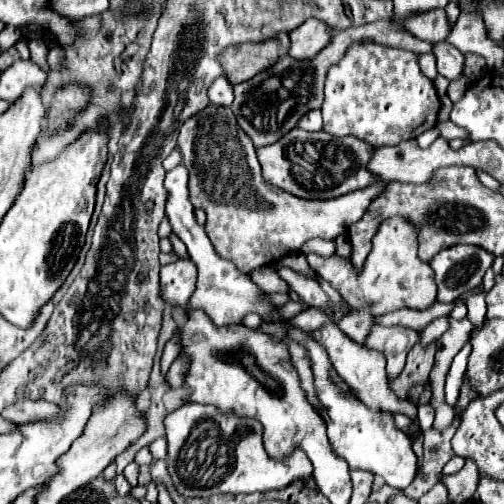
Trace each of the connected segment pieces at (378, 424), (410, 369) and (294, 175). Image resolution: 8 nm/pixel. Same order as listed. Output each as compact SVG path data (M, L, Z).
M297 328L289 330L289 336L297 340L299 344L303 344L309 350L309 358L313 362L313 372L315 372L315 386L319 392L319 400L323 404L321 416L327 424L327 438L331 442L331 448L337 456L341 456L349 468L361 468L367 470L375 476L381 476L385 480L385 484L389 484L391 488L397 490L405 490L415 474L417 474L417 456L411 450L411 440L409 436L395 428L393 422L393 414L389 412L371 412L365 410L365 404L357 398L357 394L343 394L343 390L331 382L329 378L329 358L325 354L325 350L321 350L321 346L317 346L317 342L313 342L313 338L309 338L309 332L301 332Z
M415 344L409 354L403 372L391 380L391 388L399 398L407 398L407 392L415 384L423 384L429 380L429 372L433 368L433 356L435 356L435 344L429 344L427 348L421 348Z
M293 128L279 142L259 148L257 158L261 162L265 182L275 188L305 200L329 200L365 188L373 182L373 174L365 170L365 162L369 162L371 152L373 146L365 146L359 138L333 138L323 130L305 132L301 128Z

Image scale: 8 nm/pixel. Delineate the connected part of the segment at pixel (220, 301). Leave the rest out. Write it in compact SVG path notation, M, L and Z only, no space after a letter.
M177 166L171 172L167 172L165 176L165 190L167 190L167 210L165 216L169 218L169 224L173 228L173 234L179 236L179 240L187 246L191 260L195 262L195 266L199 268L199 278L197 278L197 290L193 294L193 300L185 306L185 312L189 310L203 310L211 322L215 326L229 326L229 324L237 324L241 322L241 318L247 312L257 312L259 316L263 316L265 320L277 322L273 318L269 318L277 308L273 304L269 304L263 296L259 286L247 276L241 274L237 268L233 268L231 262L225 262L225 258L219 258L203 230L203 226L197 224L195 214L193 214L193 206L189 202L189 190L187 190L187 170L185 166Z

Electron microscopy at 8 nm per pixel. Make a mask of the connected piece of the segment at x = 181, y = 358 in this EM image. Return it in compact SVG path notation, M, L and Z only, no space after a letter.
M179 354L177 360L171 364L169 372L167 372L167 378L169 378L169 384L173 388L179 388L185 384L185 376L187 376L187 370L189 370L189 358L185 354Z

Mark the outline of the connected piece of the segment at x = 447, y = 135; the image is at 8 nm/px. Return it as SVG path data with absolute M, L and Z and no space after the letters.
M450 120L445 122L439 122L437 127L440 130L440 136L445 138L447 141L462 138L465 142L469 143L470 138L467 131L453 124Z

